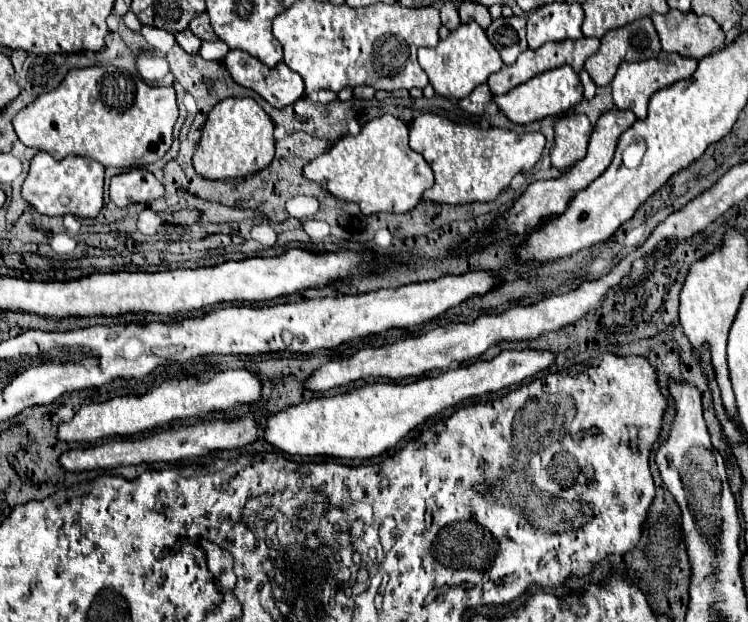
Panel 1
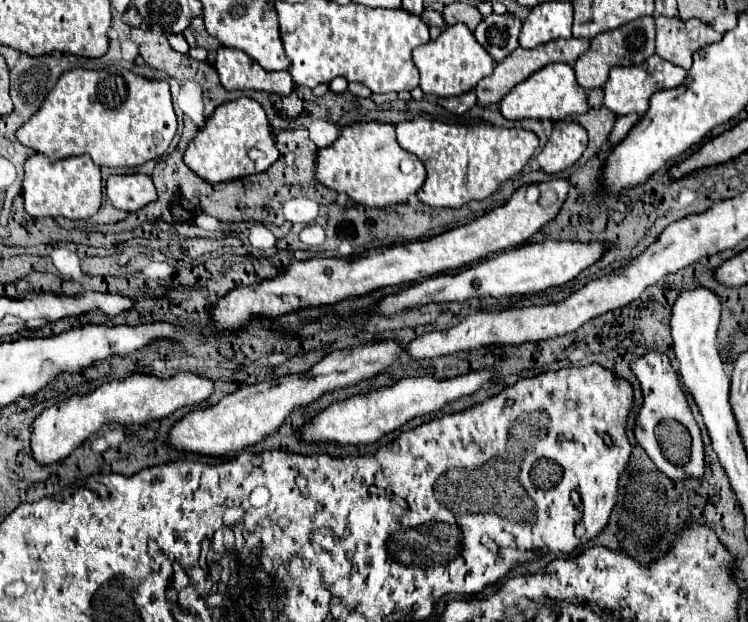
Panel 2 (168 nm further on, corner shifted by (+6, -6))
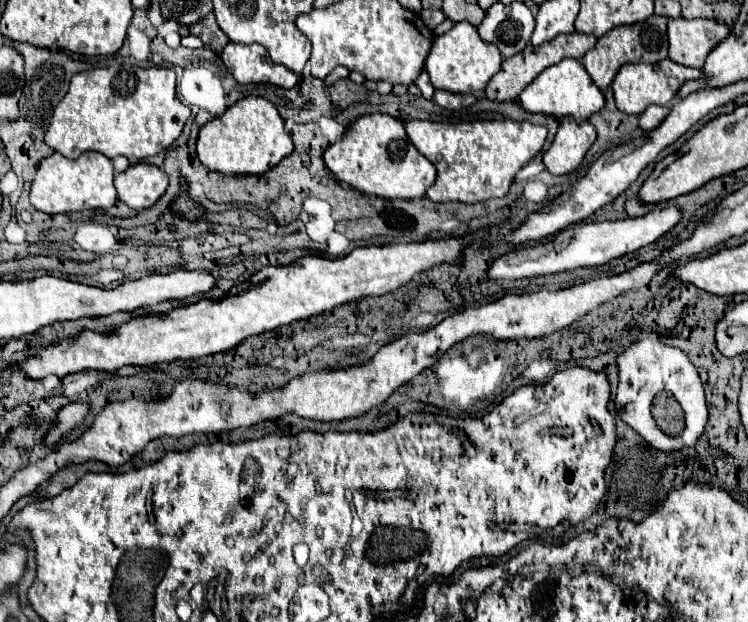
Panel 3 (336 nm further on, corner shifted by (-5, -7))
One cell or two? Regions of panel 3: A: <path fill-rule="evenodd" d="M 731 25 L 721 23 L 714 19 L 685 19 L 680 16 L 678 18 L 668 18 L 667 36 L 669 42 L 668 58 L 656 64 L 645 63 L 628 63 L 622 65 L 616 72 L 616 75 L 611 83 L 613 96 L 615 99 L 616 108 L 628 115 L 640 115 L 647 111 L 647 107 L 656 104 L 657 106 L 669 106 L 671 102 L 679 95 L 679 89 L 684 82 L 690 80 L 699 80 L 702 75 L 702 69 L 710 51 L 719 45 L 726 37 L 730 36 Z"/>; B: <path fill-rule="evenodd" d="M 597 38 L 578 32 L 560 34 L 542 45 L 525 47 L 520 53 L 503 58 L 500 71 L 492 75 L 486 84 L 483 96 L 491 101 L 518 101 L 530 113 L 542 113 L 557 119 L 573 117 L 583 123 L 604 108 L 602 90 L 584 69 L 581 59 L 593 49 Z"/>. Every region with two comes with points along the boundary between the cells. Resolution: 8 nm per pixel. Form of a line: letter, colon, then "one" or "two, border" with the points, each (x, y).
A: two, border (668, 58), (680, 64), (701, 70)
B: two, border (580, 60), (573, 57), (565, 57), (556, 64), (547, 66), (519, 93), (518, 100)

